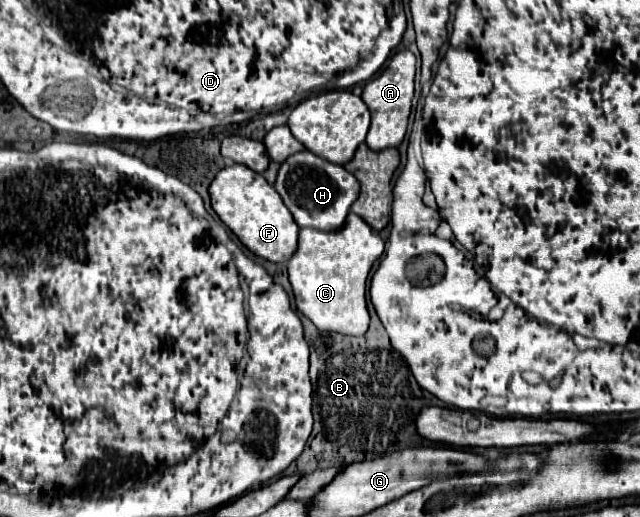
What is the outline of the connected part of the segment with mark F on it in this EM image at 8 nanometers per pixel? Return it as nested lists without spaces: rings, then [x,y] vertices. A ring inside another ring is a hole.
[[[226,166],[210,184],[210,200],[218,218],[236,234],[236,238],[256,256],[268,262],[288,262],[298,248],[298,224],[284,206],[280,194],[262,174],[246,166]]]

